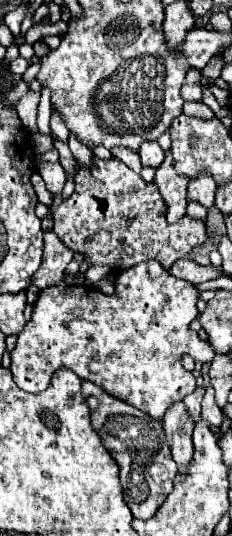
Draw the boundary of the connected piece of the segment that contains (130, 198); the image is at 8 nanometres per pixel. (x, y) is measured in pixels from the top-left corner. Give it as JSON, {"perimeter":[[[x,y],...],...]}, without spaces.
{"perimeter":[[[94,157],[94,163],[90,167],[80,165],[80,169],[74,175],[76,189],[74,193],[64,199],[56,213],[54,213],[54,233],[60,237],[60,241],[70,247],[76,253],[84,253],[88,265],[100,263],[108,265],[116,271],[128,269],[132,265],[138,265],[146,259],[156,259],[162,263],[164,269],[170,269],[174,261],[190,255],[190,251],[206,241],[206,223],[198,219],[190,219],[188,215],[176,225],[170,225],[166,221],[166,209],[164,199],[160,197],[160,191],[156,189],[156,183],[144,183],[144,179],[134,173],[130,167],[126,167],[118,159],[98,159]]]}

